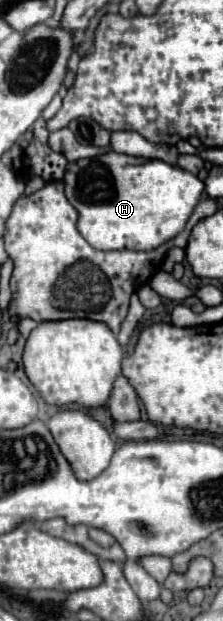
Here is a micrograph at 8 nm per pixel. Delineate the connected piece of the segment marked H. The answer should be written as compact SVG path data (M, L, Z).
M117 152L95 156L95 160L69 162L63 182L65 196L79 214L77 230L97 250L153 250L161 246L185 228L185 222L189 220L203 194L203 182L195 174L185 172L179 166L171 166L163 160L135 158Z

